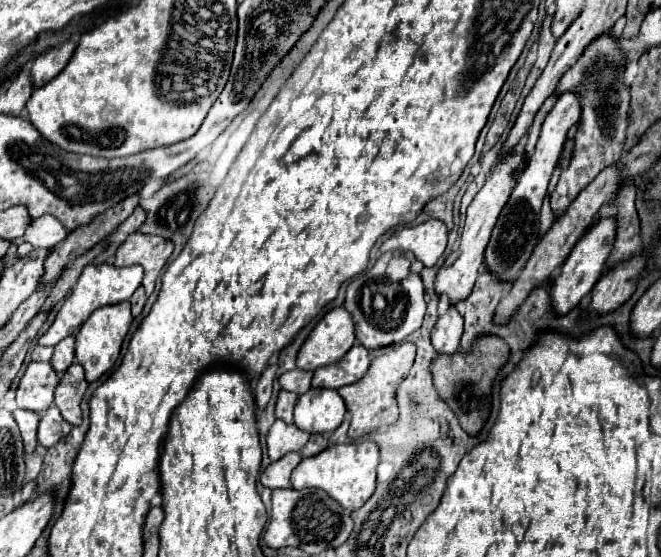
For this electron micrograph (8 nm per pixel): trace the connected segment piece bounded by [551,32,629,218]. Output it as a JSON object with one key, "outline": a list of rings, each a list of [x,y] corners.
{"outline":[[[603,32],[603,36],[595,38],[579,56],[577,64],[571,66],[565,76],[559,80],[555,94],[561,96],[565,92],[575,92],[581,98],[581,118],[575,134],[575,152],[567,170],[561,172],[559,184],[551,194],[551,210],[555,218],[559,218],[567,206],[577,198],[577,194],[595,180],[595,176],[621,160],[627,126],[629,126],[629,84],[623,82],[625,74],[625,56],[617,46],[617,38],[611,32]]]}

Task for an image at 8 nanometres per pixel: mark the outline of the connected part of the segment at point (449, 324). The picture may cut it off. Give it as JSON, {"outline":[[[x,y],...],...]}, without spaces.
{"outline":[[[449,306],[447,314],[441,316],[431,332],[431,344],[437,354],[459,352],[459,342],[463,334],[463,318],[455,306]]]}

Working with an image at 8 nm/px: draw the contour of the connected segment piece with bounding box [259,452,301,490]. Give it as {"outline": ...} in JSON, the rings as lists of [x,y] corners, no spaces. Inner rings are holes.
{"outline":[[[291,452],[287,456],[283,456],[281,460],[273,462],[259,478],[259,482],[271,490],[275,488],[289,488],[291,486],[291,472],[295,470],[295,466],[301,462],[301,456],[297,452]]]}

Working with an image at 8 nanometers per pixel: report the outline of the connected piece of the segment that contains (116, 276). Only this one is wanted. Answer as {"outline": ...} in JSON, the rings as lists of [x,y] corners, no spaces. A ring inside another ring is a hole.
{"outline":[[[89,264],[89,266],[85,266],[79,282],[71,290],[71,294],[65,298],[55,322],[45,332],[45,336],[41,336],[37,342],[41,346],[55,346],[63,338],[77,334],[77,330],[83,326],[83,322],[91,316],[91,312],[95,308],[129,300],[131,294],[141,286],[141,280],[143,280],[143,268],[139,268],[139,266],[125,266],[125,268],[117,268],[117,266],[109,266],[109,264]]]}

